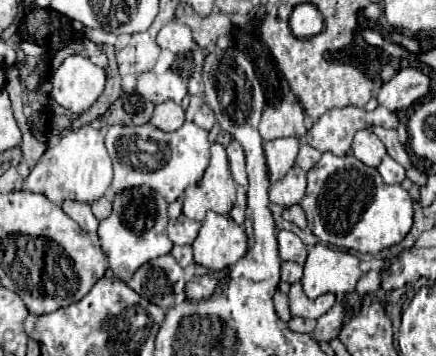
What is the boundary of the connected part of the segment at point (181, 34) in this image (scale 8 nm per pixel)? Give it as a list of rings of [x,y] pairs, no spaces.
[[[173,19],[171,23],[167,23],[159,35],[157,35],[157,43],[161,49],[169,49],[175,55],[177,53],[187,53],[195,47],[195,41],[191,37],[191,29],[183,23],[179,23],[177,19]]]

